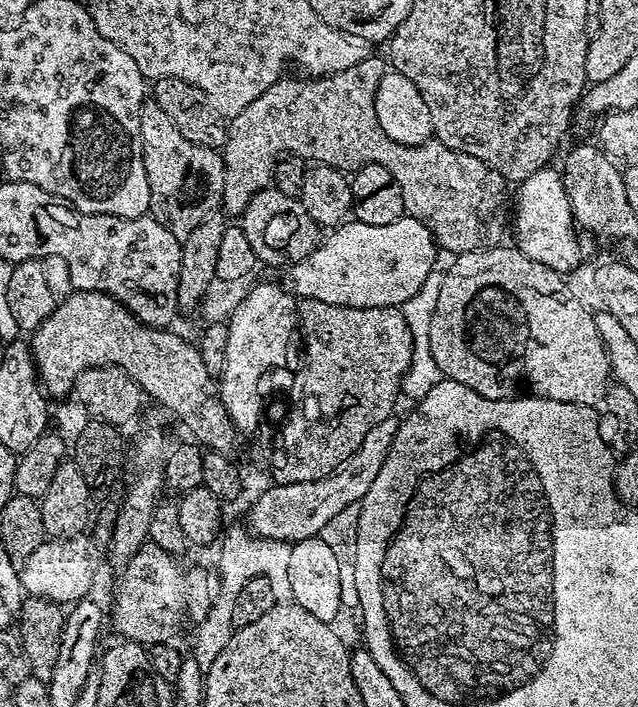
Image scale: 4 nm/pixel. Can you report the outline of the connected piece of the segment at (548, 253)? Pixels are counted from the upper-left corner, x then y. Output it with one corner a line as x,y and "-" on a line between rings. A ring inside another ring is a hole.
549,166
520,182
518,208
514,210
515,247
528,258
549,266
555,272
569,274
582,260
582,246
578,240
575,216
565,190
563,175
559,169

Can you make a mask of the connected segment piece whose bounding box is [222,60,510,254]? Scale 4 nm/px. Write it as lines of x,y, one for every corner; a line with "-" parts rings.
368,60
358,62
354,66
350,66
341,72
335,72
329,76
321,76
319,78
300,78
304,80
288,80
289,78
280,79
274,86
270,86
270,90
266,90
261,96
256,98
254,102
250,102
250,106
246,106
246,110
239,112
237,116
231,117
226,124
226,135
222,145
222,155
224,157
224,198
222,208
229,217
243,217
246,206
250,202
250,198
254,198
254,194
258,194
262,189
269,187
273,183
276,163
283,157
299,157
305,162
315,162
316,164
330,164
334,168
341,170
355,170
357,168
365,168
367,164
377,164
378,166
386,166
386,170
390,170
390,174
394,174
394,182
398,182
398,186
402,186
402,202
404,203
404,211
409,217
417,219
418,222
424,223
429,228
430,234
441,249
444,248
451,254
459,254
461,252
477,252
483,248
495,248
501,243
500,240
504,236
504,231
510,228
510,206
508,210
508,188
509,181
505,180
502,174
498,174
498,170
494,170
482,162
478,158
474,158
470,154
462,154
458,150
452,150
450,146
446,146
438,139
430,139
425,144
418,146
402,146
398,142
394,142
394,138
390,138
390,134
386,134
386,130
382,130
382,126
378,126
378,114
374,110
374,75
368,67

